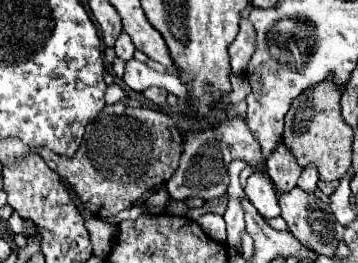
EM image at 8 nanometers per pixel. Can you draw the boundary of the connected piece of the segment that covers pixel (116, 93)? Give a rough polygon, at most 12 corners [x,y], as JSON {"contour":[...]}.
{"contour":[[110,84],[104,92],[106,104],[126,98],[126,92],[118,84]]}

